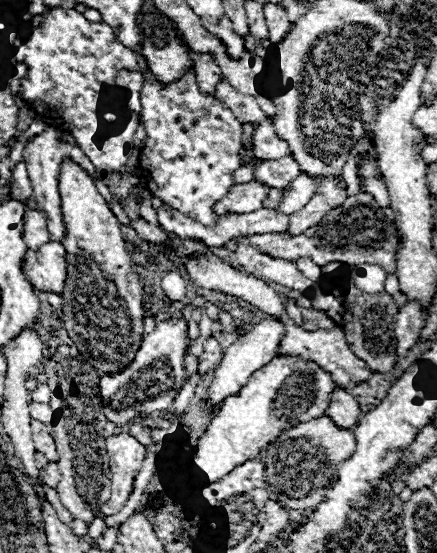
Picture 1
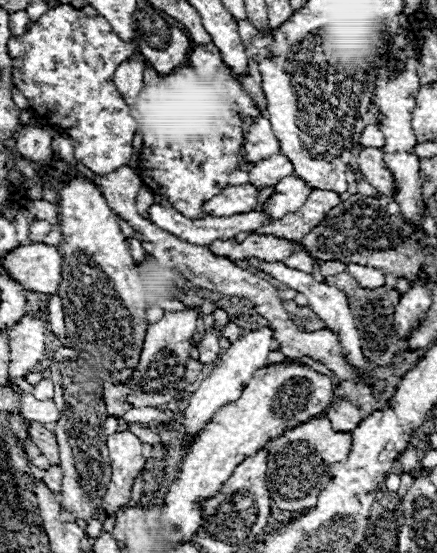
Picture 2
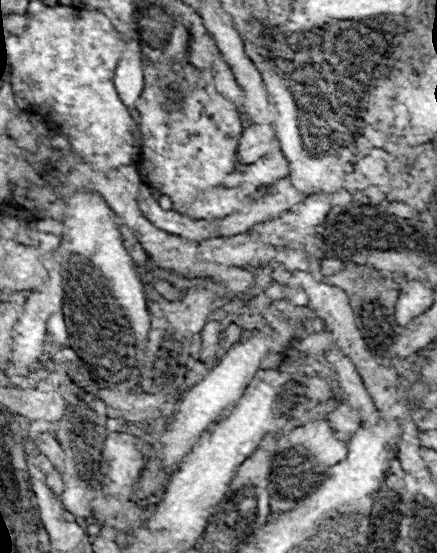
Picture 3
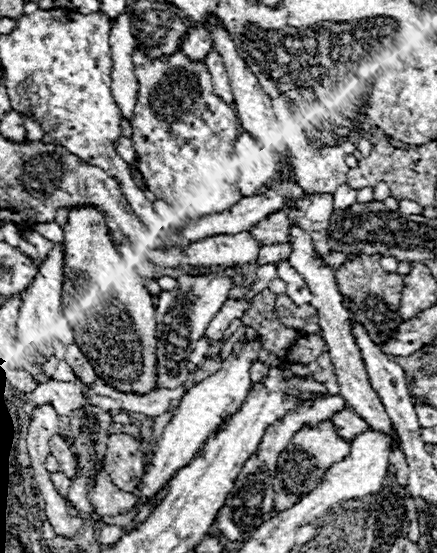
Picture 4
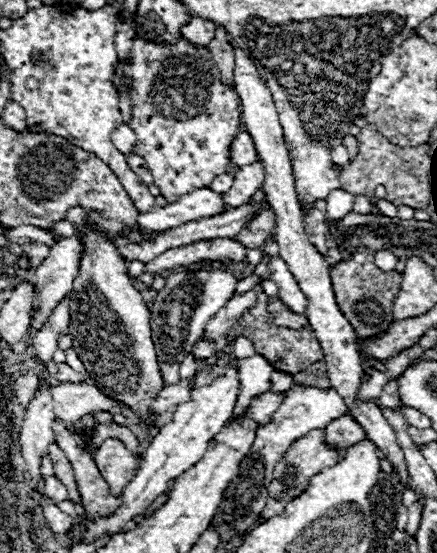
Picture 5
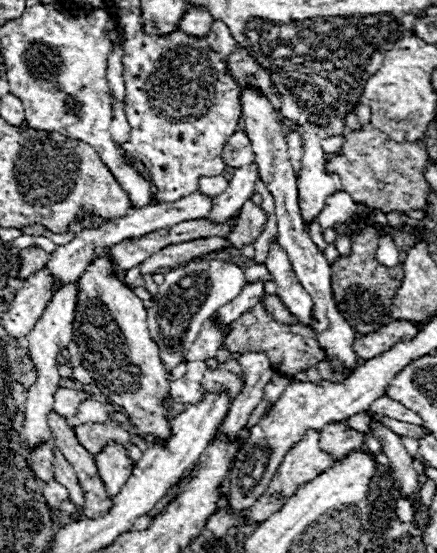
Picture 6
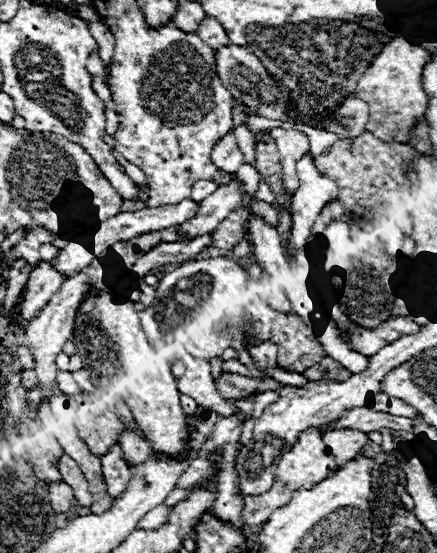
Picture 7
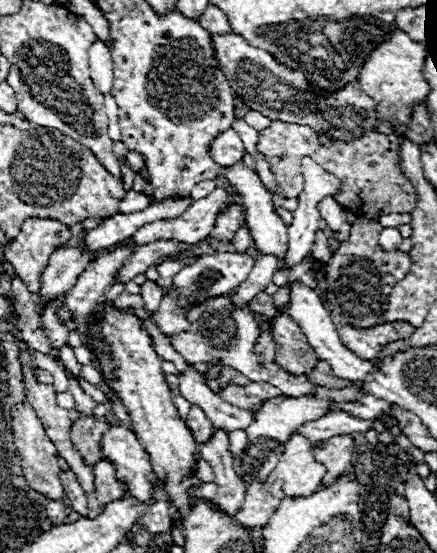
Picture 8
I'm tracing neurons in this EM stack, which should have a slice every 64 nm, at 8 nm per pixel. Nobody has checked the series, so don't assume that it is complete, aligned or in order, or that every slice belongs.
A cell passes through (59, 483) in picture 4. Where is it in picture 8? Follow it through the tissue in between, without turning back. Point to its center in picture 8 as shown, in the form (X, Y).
(56, 511)

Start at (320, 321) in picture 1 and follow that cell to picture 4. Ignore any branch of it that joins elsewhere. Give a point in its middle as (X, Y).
(306, 318)

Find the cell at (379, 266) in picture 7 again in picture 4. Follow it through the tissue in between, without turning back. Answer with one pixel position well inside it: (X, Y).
(377, 293)

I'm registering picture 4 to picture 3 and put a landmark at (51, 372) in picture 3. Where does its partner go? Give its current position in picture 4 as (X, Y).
(56, 368)

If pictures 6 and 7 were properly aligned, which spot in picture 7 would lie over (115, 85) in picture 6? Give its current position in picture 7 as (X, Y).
(110, 88)

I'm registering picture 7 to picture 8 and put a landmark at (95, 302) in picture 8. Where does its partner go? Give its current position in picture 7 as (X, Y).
(90, 305)

